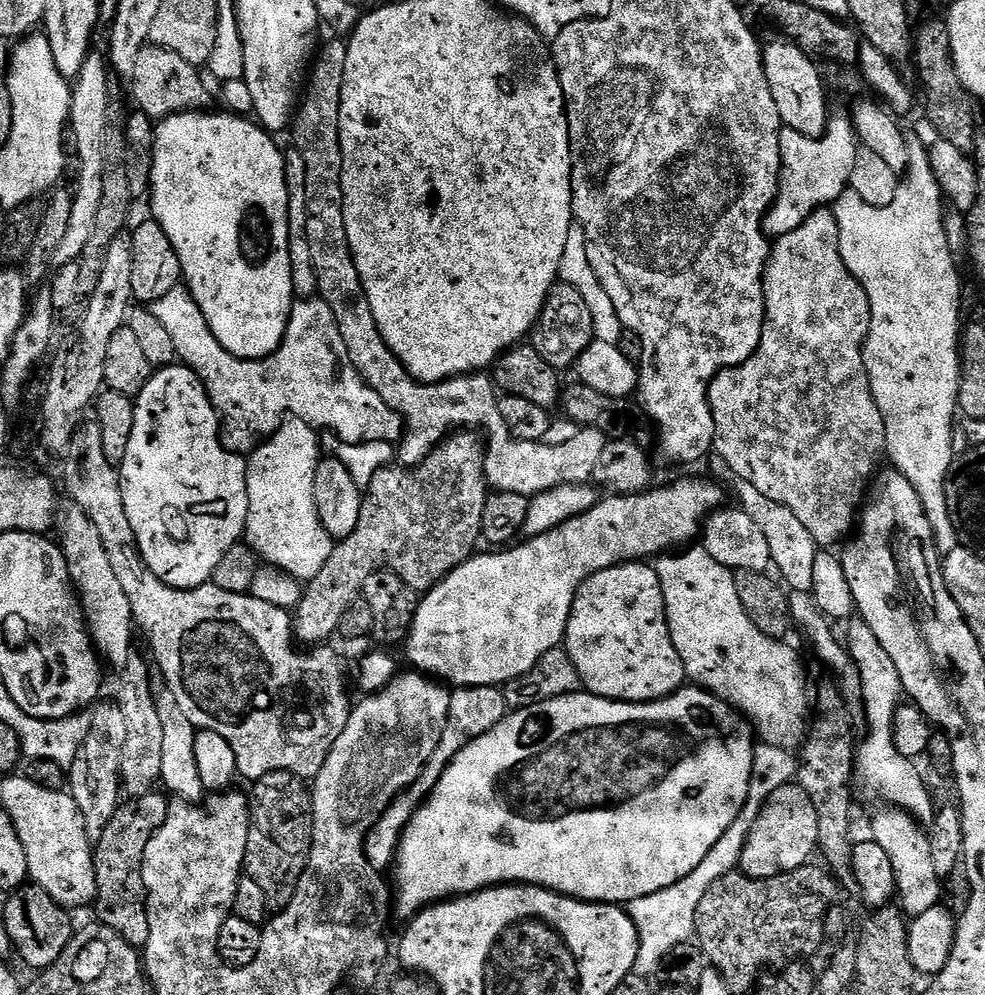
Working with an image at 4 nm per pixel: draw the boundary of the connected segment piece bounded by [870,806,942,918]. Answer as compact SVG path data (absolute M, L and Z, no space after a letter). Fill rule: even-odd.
M884 806L884 809L872 820L871 839L886 850L890 866L894 866L894 882L898 893L898 904L905 917L926 914L926 910L941 903L940 886L942 880L934 870L933 851L930 850L928 833L918 823L915 816L895 806Z

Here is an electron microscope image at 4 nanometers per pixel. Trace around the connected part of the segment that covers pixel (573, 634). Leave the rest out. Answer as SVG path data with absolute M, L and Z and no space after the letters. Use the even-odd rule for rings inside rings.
M625 562L602 570L578 589L570 610L568 629L564 631L563 647L568 649L574 666L578 666L581 685L592 695L607 700L625 700L635 704L661 700L686 684L682 658L678 658L678 650L674 650L674 642L670 638L658 574L655 567L644 562Z

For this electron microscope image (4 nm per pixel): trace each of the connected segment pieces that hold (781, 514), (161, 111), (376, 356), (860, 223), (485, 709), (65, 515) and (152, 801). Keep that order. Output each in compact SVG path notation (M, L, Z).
M715 452L709 453L705 459L704 466L707 466L708 473L715 481L722 481L725 487L733 488L736 501L742 512L754 519L762 529L762 534L766 535L766 540L770 545L773 567L779 570L781 581L793 593L811 593L814 584L814 563L820 547L814 542L813 535L806 526L802 525L798 516L789 507L782 506L780 502L775 502L768 498L766 494L761 494L755 489L754 484L740 477L734 470L726 466L726 458Z
M146 46L134 65L134 74L130 77L135 107L144 112L154 122L165 120L167 116L176 116L180 112L199 112L207 109L208 88L199 76L197 65L178 58L165 48Z
M332 38L332 41L325 46L324 49L317 51L314 56L314 63L311 65L310 71L306 76L306 87L303 89L303 99L299 101L298 107L294 113L294 119L290 125L290 133L292 132L291 143L302 154L302 162L306 162L306 202L308 203L308 217L306 218L306 234L310 242L310 255L314 257L314 266L316 267L316 290L319 299L325 300L330 306L330 310L334 310L334 322L338 322L338 334L342 334L342 342L344 343L343 355L346 357L347 363L354 366L354 370L358 370L361 378L368 383L374 390L374 394L378 394L378 398L382 398L382 402L386 402L388 406L397 414L399 414L405 422L404 436L398 442L398 449L400 448L399 463L405 468L415 468L416 465L421 464L422 461L431 454L432 449L445 439L453 430L476 430L485 428L488 431L486 435L486 447L484 449L484 478L489 485L497 492L513 492L514 494L522 494L529 498L536 496L539 492L546 490L554 490L554 486L566 486L567 484L586 484L592 480L594 468L598 466L602 456L609 451L609 437L604 435L604 432L598 428L581 428L578 434L574 434L574 438L570 442L564 443L563 446L546 446L543 442L535 440L534 442L526 442L525 440L515 440L510 434L510 430L506 430L506 422L502 422L502 414L500 413L500 406L498 403L498 388L493 383L493 377L488 374L469 374L466 376L455 376L449 380L442 380L438 384L422 384L419 380L415 380L411 374L406 370L406 366L402 366L402 362L395 354L391 352L386 346L386 342L382 338L382 334L378 330L378 326L374 322L374 314L370 310L370 302L364 293L362 282L358 278L358 270L354 266L354 258L352 251L348 245L346 238L346 226L344 225L344 207L340 205L342 202L342 150L340 149L340 99L342 98L342 82L346 74L346 50L348 49L347 43L340 38Z
M909 143L910 162L908 170L903 177L898 194L894 198L894 202L890 202L890 206L870 206L870 202L862 202L862 198L858 198L858 194L854 191L846 191L836 200L834 211L836 221L840 230L840 253L842 260L846 262L846 266L850 270L850 274L854 274L854 278L858 278L858 282L862 282L862 286L866 290L866 294L870 298L870 314L872 315L872 325L868 331L868 337L864 343L864 365L866 366L866 374L870 378L870 386L874 398L878 402L878 410L882 410L882 418L886 426L886 456L890 461L891 467L895 471L900 472L908 479L910 486L914 486L914 490L918 490L918 498L922 498L922 506L926 510L926 518L930 522L930 526L934 530L934 538L936 545L941 554L953 552L961 543L962 536L956 527L956 521L952 519L948 503L946 502L946 482L948 481L948 471L952 469L952 461L954 459L954 451L952 452L952 419L957 419L958 405L958 386L960 385L960 345L962 343L962 323L960 324L960 272L956 269L957 257L952 251L950 242L946 238L946 226L944 225L944 217L946 215L946 200L938 186L938 182L934 178L934 170L928 161L928 148L925 145Z
M478 686L477 688L456 688L450 698L450 714L446 718L446 730L442 730L442 742L438 742L438 750L430 758L430 762L424 764L422 774L413 782L405 792L393 800L392 805L378 818L378 822L370 830L370 834L364 843L364 853L370 862L381 874L387 873L396 863L396 852L400 848L400 840L404 837L404 831L414 818L414 814L424 805L429 794L438 786L442 774L450 766L453 758L464 749L474 738L494 730L498 722L508 715L510 709L504 701L504 693L496 686Z
M65 504L65 508L63 505L56 513L54 532L60 535L58 543L66 558L72 587L76 589L76 595L80 598L84 622L88 626L88 634L92 638L95 651L105 661L108 659L113 664L113 669L119 670L126 666L133 651L134 621L130 602L126 594L122 594L122 586L118 586L118 578L110 567L110 557L102 547L102 537L98 535L98 530L94 530L90 518L86 518L86 514L77 504Z
M160 790L125 799L116 809L114 818L110 818L106 830L102 830L102 834L94 844L96 857L95 919L99 923L110 926L110 930L126 938L126 942L130 942L130 946L137 950L143 950L150 938L148 896L144 892L142 882L142 858L146 854L146 846L150 838L162 826L162 822L166 822L169 803L169 797Z

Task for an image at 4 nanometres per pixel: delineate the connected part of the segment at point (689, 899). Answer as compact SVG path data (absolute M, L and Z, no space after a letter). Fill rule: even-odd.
M757 743L752 763L752 781L746 802L742 806L742 810L738 810L738 818L734 818L734 822L730 822L730 830L726 830L726 834L722 834L722 838L718 838L718 842L714 842L714 850L710 850L710 854L706 854L706 858L702 858L702 862L698 866L694 866L694 870L690 870L690 874L686 874L686 878L674 882L674 886L663 888L654 894L646 894L642 898L634 898L626 905L627 914L638 930L638 958L634 969L635 975L645 978L652 978L652 975L655 977L659 973L660 963L666 958L666 954L670 954L670 950L674 950L674 946L687 944L695 937L695 914L698 906L701 905L702 898L706 895L706 890L718 879L722 879L724 875L739 869L742 846L746 846L746 838L750 838L750 830L754 830L754 822L758 822L758 814L762 814L762 806L766 806L766 802L770 798L770 794L774 794L774 790L778 790L783 784L793 783L797 776L798 756L795 751L774 744Z

